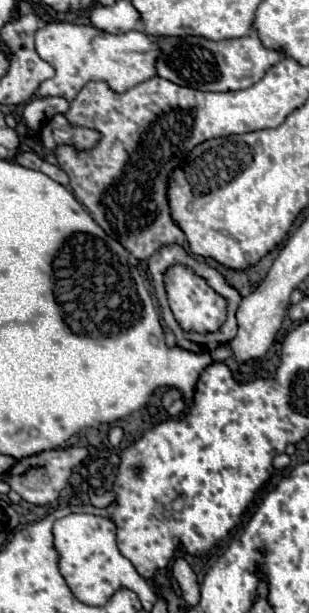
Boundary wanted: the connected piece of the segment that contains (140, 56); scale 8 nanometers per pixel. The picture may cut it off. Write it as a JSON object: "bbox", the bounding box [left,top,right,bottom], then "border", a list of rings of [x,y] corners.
{"bbox":[35,22,159,102],"border":[[[51,22],[35,32],[37,54],[55,68],[55,76],[39,86],[41,96],[61,96],[71,102],[89,80],[105,80],[115,92],[125,92],[155,76],[159,48],[143,32],[109,34],[95,26]]]}

